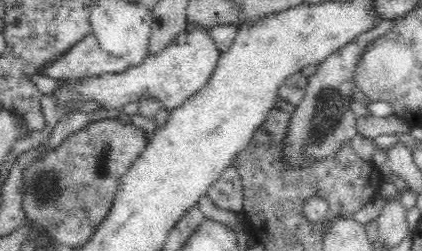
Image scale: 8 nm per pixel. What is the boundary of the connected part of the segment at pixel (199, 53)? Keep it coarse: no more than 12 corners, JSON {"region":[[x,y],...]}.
{"region":[[187,27],[140,65],[71,81],[117,110],[150,98],[168,113],[206,85],[222,51],[210,29]]}

